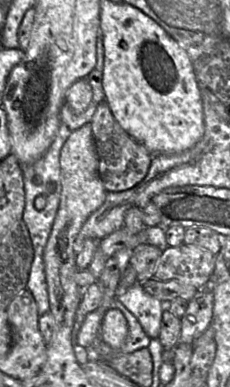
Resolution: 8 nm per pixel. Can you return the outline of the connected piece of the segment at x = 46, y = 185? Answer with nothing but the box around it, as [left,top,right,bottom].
[21,36,105,316]

